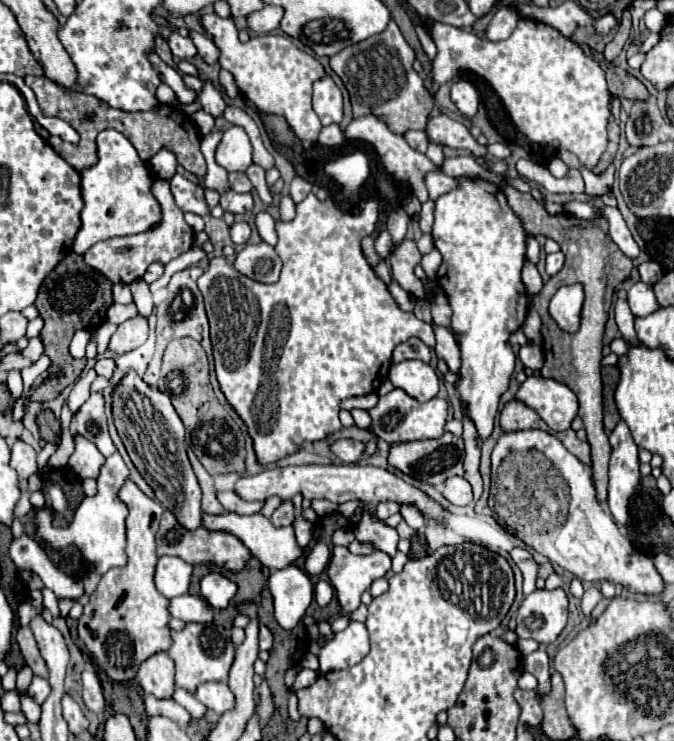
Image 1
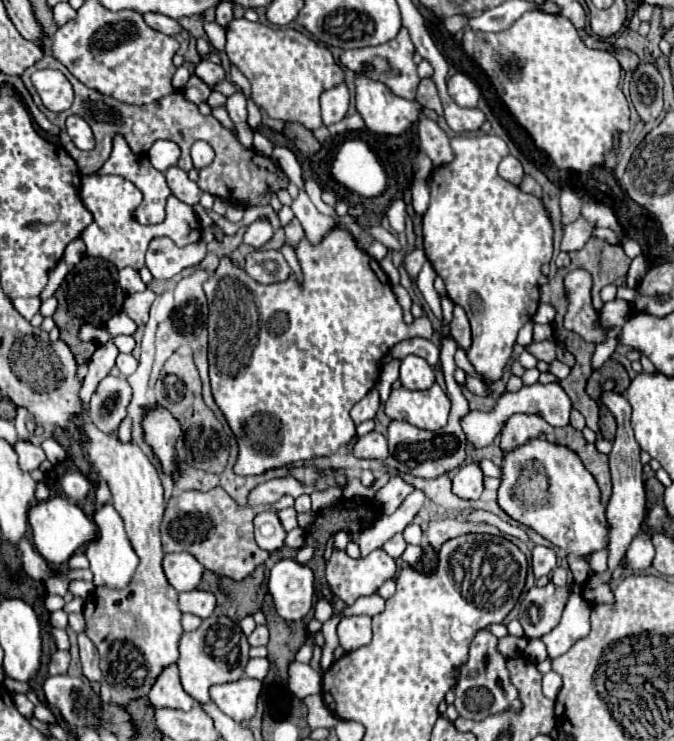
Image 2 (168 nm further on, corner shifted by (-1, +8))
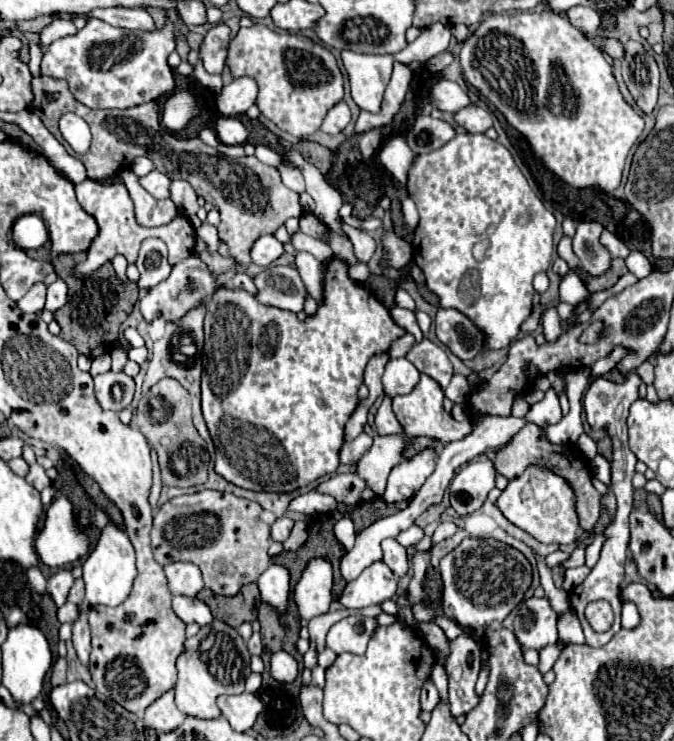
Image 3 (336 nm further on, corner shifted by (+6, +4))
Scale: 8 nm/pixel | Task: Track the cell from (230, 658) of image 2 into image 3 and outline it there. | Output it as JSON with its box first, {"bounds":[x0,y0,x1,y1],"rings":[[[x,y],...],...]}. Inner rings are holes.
{"bounds":[175,621,249,719],"rings":[[[213,621],[199,629],[197,635],[185,641],[185,651],[179,655],[177,671],[179,679],[175,685],[175,701],[177,707],[185,715],[215,719],[221,711],[215,705],[217,695],[237,695],[245,689],[245,677],[249,675],[249,651],[241,635],[223,621]]]}

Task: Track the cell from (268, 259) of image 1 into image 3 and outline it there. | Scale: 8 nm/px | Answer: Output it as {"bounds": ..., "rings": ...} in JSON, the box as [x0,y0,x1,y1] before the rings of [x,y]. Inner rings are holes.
{"bounds":[253,265,305,313],"rings":[[[269,265],[253,279],[253,283],[257,287],[257,301],[293,313],[299,313],[303,309],[305,285],[295,269]]]}

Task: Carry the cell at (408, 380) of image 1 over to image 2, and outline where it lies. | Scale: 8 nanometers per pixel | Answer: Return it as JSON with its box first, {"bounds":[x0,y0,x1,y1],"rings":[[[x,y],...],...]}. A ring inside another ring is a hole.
{"bounds":[400,355,434,389],"rings":[[[408,355],[400,365],[400,383],[406,389],[428,389],[434,379],[434,369],[422,357]]]}

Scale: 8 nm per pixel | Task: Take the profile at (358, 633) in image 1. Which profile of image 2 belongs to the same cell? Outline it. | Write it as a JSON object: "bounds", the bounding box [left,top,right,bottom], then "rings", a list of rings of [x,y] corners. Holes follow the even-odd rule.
{"bounds":[338,615,372,651],"rings":[[[354,615],[354,617],[344,617],[338,623],[338,637],[340,645],[346,651],[356,651],[372,641],[372,627],[370,627],[370,617],[368,615]]]}

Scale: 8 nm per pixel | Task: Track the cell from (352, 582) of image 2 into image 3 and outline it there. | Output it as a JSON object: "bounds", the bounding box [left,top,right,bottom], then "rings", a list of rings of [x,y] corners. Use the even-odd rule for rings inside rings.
{"bounds":[337,561,397,609],"rings":[[[375,561],[367,569],[363,569],[363,573],[355,581],[349,581],[345,585],[337,601],[347,609],[359,609],[359,607],[369,607],[369,605],[379,605],[381,601],[391,599],[395,593],[397,593],[397,581],[395,581],[393,571],[383,561]]]}

